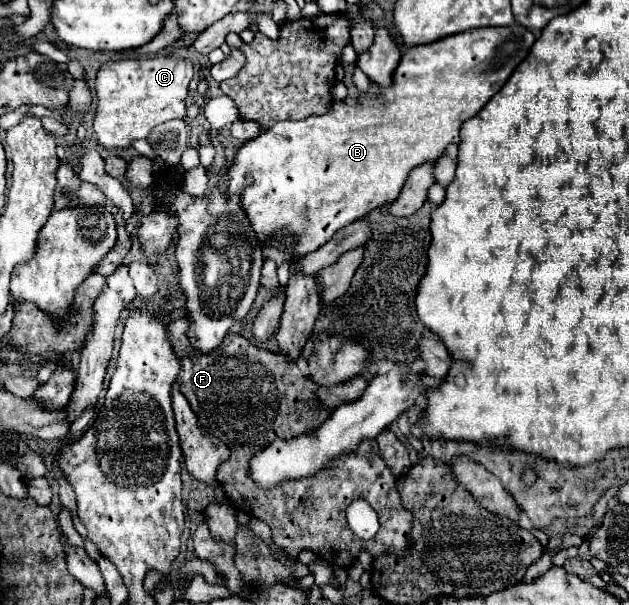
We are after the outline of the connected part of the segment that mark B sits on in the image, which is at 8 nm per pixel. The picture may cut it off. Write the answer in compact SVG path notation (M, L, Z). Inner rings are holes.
M511 25L511 27L483 27L483 29L471 29L471 31L463 31L463 33L457 33L457 35L449 35L445 39L439 39L439 41L433 41L433 43L425 43L425 45L413 45L407 49L407 53L403 53L395 73L393 73L393 83L389 87L379 87L375 83L369 85L369 91L367 93L361 93L357 97L357 105L349 105L345 101L333 101L331 103L331 109L323 115L311 115L303 121L279 121L275 123L271 129L267 129L265 133L261 133L257 139L251 139L247 141L241 149L237 149L235 153L235 159L229 167L229 191L237 191L237 189L243 189L243 181L245 181L245 175L251 175L255 179L255 183L247 189L243 189L243 207L247 211L247 217L253 225L253 231L257 233L259 241L261 241L261 249L263 249L263 255L265 257L271 257L277 265L281 263L291 263L295 261L295 257L303 257L315 249L319 249L323 243L327 243L339 229L343 229L345 225L357 221L357 219L363 219L367 217L373 209L381 207L381 205L387 205L387 203L393 203L397 197L399 197L399 191L409 175L411 169L423 165L423 163L433 163L437 161L443 151L447 149L449 143L459 143L459 129L461 129L461 123L475 117L485 105L487 101L505 85L505 81L511 77L513 69L521 63L521 59L527 57L529 49L533 45L533 33L529 29L521 29L521 25Z

